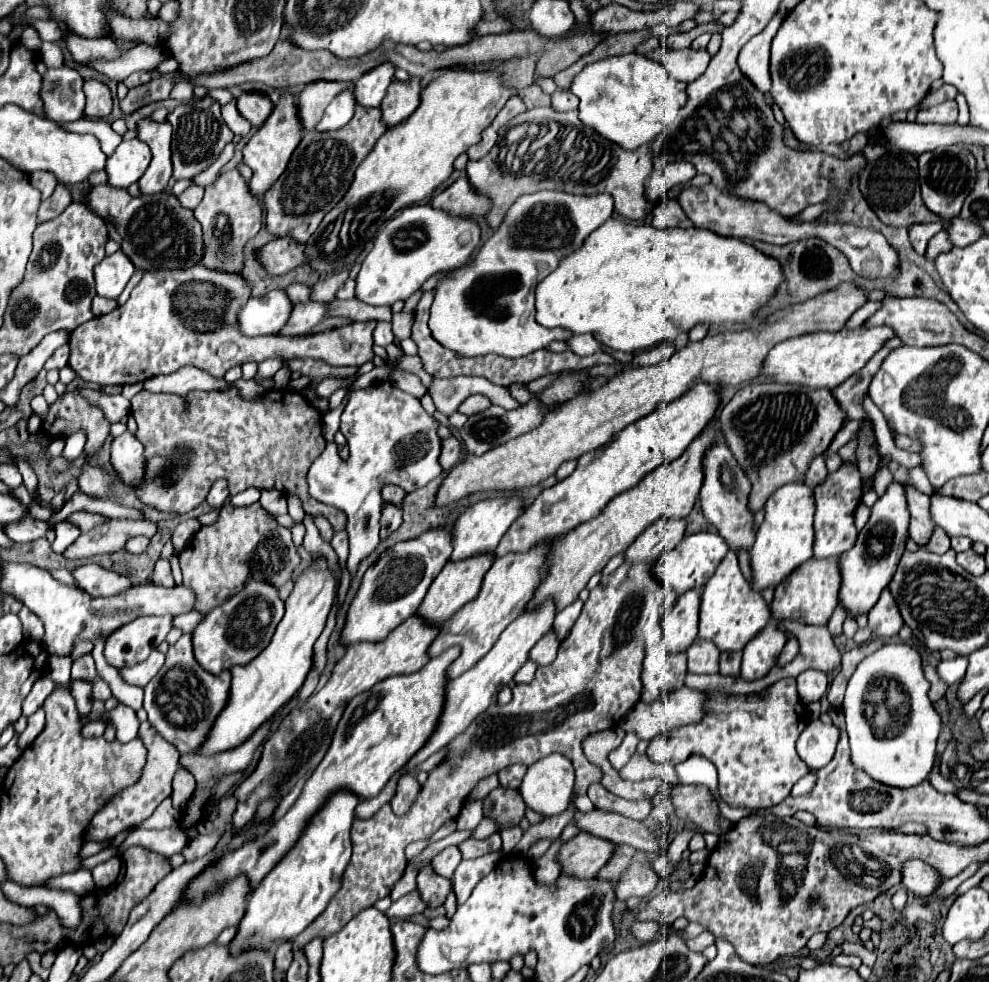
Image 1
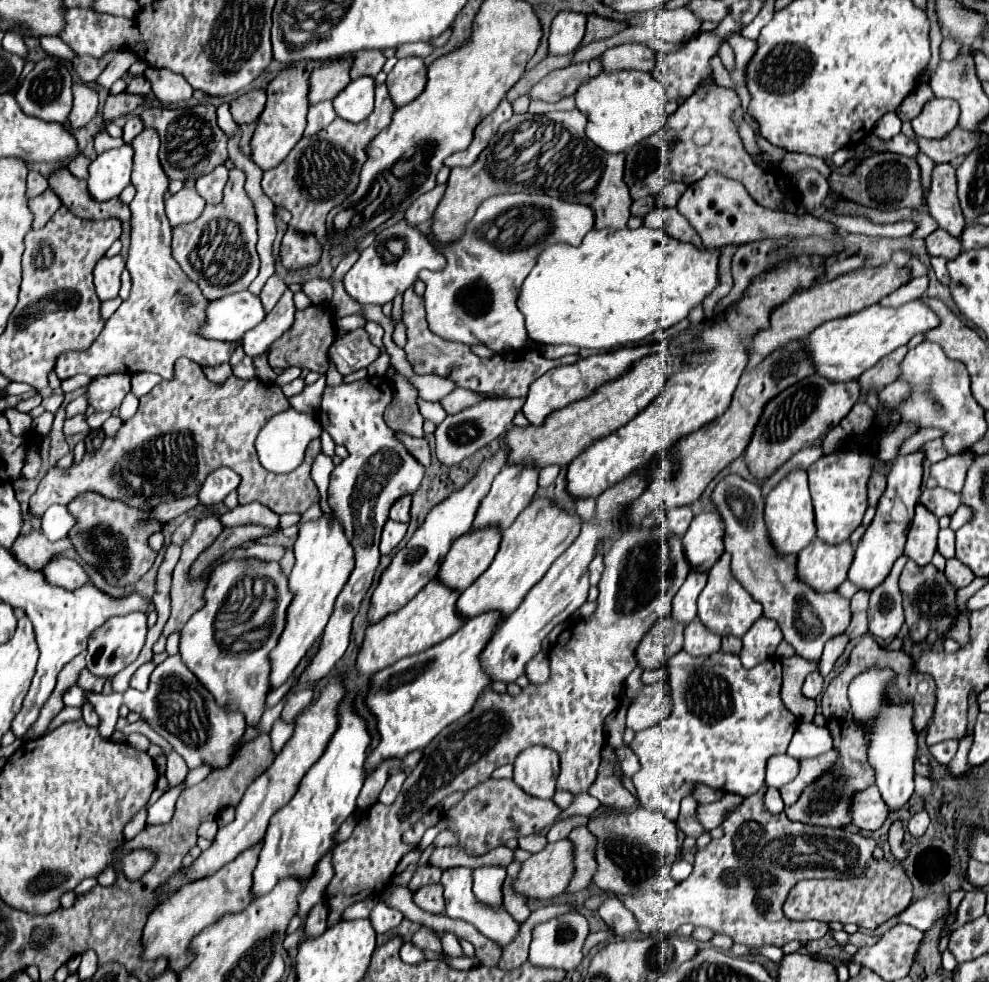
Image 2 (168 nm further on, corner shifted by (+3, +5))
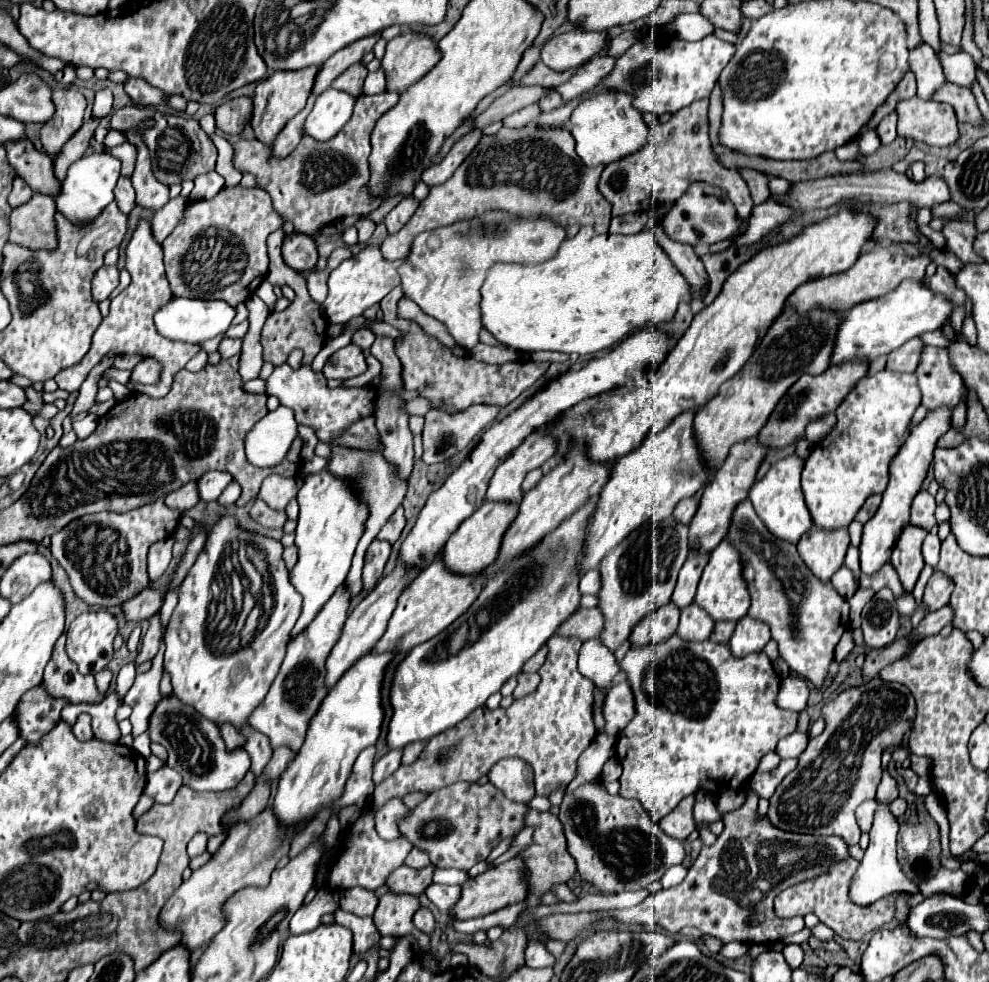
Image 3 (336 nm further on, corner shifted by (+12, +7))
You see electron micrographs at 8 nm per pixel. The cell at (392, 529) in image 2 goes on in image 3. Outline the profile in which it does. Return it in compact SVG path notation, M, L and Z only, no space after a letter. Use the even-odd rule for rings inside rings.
M373 540L371 546L367 548L365 554L365 566L363 566L363 590L361 594L367 594L375 588L375 584L379 582L383 568L389 560L391 554L391 544L385 540Z

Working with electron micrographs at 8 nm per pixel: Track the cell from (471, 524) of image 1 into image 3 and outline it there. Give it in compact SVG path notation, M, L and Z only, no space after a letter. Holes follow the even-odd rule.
M533 432L493 474L487 490L487 500L515 502L521 500L521 482L529 470L539 468L557 452L557 438L551 434Z

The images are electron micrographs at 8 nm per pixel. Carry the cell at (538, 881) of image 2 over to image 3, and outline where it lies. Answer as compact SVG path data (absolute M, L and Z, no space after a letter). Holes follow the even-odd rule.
M513 858L505 864L489 868L487 872L479 874L477 878L467 880L467 884L463 884L461 898L457 900L455 908L449 910L449 916L453 916L457 920L469 920L469 918L485 916L485 914L495 912L499 908L505 908L509 904L521 902L527 896L527 888L523 884L523 870L525 870L525 864L521 862L521 858Z

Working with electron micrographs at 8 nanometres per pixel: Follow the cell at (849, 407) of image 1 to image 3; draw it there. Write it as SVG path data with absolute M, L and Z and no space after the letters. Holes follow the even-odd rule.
M913 338L907 344L903 344L901 348L893 350L889 354L887 360L887 370L893 372L915 372L915 368L919 366L919 356L923 350L923 340L921 338Z

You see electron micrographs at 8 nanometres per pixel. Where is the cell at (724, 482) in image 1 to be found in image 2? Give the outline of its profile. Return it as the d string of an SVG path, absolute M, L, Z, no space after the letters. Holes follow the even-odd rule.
M730 472L718 480L710 502L724 522L724 548L732 556L732 574L764 606L764 616L778 622L784 640L794 646L798 656L806 660L820 658L826 640L846 632L850 624L850 600L838 596L838 592L816 594L796 578L796 556L776 556L768 542L762 518L764 498L758 484Z

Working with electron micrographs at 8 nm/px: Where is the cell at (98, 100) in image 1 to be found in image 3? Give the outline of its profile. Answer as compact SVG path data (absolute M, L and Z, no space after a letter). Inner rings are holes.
M55 90L51 100L55 104L55 114L41 128L41 144L49 156L55 156L63 144L81 128L87 102L77 90Z

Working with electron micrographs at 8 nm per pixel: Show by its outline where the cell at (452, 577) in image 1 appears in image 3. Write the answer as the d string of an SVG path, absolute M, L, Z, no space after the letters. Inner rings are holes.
M485 500L483 506L473 516L463 520L447 540L445 554L443 554L443 562L447 564L447 568L455 574L473 574L477 570L491 566L499 556L503 534L507 532L507 528L517 516L517 508L519 504L495 504Z

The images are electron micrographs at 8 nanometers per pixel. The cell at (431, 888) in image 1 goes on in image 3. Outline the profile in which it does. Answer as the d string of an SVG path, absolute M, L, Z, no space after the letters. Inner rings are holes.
M419 908L413 916L413 924L417 930L421 930L423 934L431 934L435 930L435 920L433 914L427 908Z

